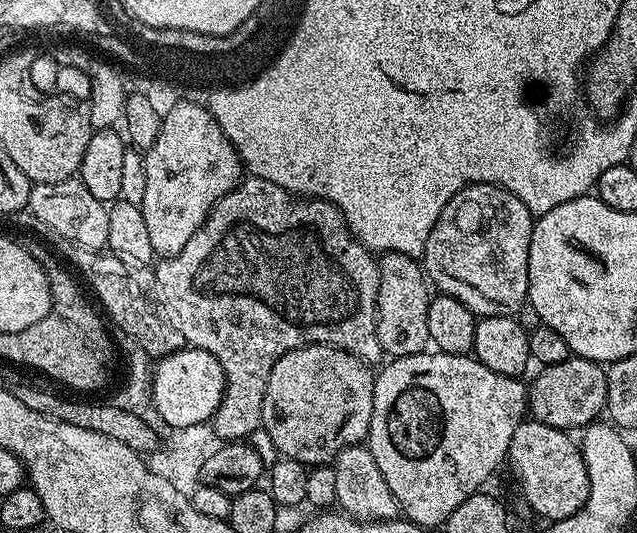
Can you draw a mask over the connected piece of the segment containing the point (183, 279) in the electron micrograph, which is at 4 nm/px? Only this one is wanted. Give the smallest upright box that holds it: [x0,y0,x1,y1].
[155,175,383,443]

